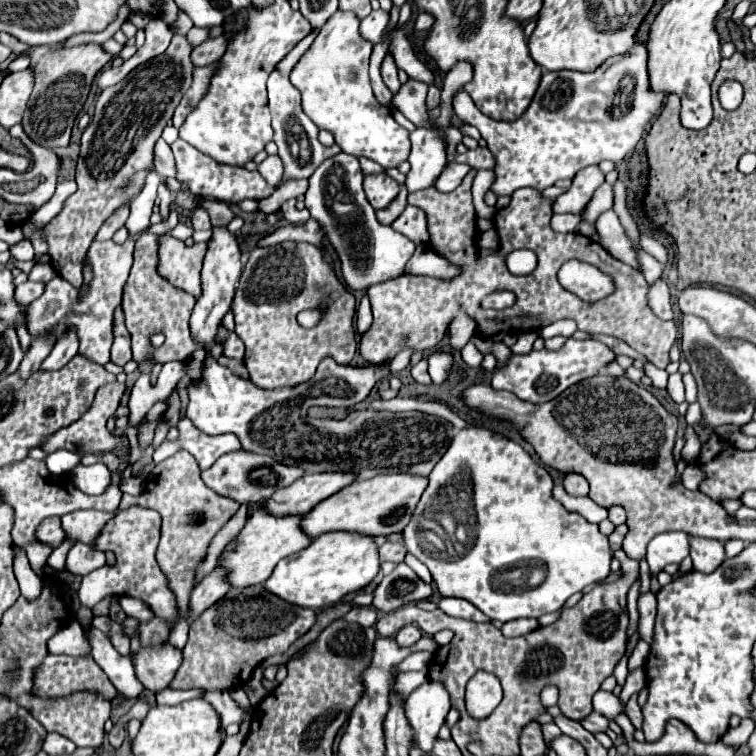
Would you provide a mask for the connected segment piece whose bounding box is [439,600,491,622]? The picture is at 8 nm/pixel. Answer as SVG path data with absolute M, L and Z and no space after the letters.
M441 600L439 608L453 618L465 618L465 620L473 620L473 622L491 622L485 614L477 612L477 608L473 608L473 604L465 602L465 600Z

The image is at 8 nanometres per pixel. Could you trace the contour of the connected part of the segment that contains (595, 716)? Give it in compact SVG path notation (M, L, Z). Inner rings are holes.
M595 711L581 720L580 724L592 734L605 732L609 728L609 720Z

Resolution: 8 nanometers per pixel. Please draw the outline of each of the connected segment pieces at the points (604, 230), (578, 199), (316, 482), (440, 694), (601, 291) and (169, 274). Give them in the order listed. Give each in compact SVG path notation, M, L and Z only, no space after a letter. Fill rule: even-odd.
M613 210L603 212L597 222L595 222L597 234L599 234L599 244L617 260L633 266L635 270L641 270L639 260L637 260L637 250L635 242L625 234L625 228L621 226L617 214Z
M587 166L581 172L575 174L573 186L569 192L561 194L555 204L553 212L565 212L565 214L577 214L581 216L585 206L589 204L593 192L605 182L605 174L599 170L599 166Z
M317 472L305 474L295 480L289 488L281 488L267 502L269 510L277 516L283 514L305 514L321 500L337 494L341 488L349 486L357 474L353 472Z
M423 682L407 698L407 718L415 730L419 748L429 752L451 708L443 682Z
M567 260L559 274L559 284L581 298L583 302L597 302L613 294L615 284L613 278L605 272L601 272L597 266L581 262L581 260Z
M165 234L157 240L159 264L157 272L175 288L201 296L201 266L207 252L207 244L185 246L185 242Z

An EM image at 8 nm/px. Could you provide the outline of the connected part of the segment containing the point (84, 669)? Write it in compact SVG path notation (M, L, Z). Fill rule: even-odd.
M47 654L45 660L35 668L33 672L33 684L39 684L39 696L43 698L65 698L75 692L97 692L105 700L113 700L117 696L115 686L109 682L107 674L99 668L99 664L93 660L91 654L87 656L55 656ZM49 684L49 686L47 686Z

